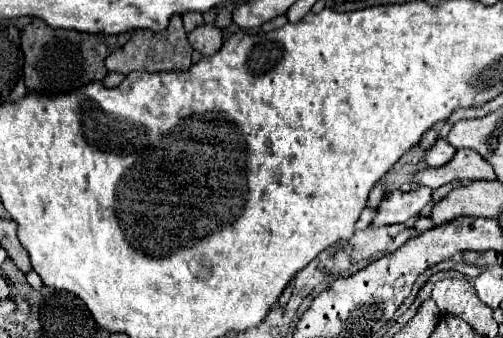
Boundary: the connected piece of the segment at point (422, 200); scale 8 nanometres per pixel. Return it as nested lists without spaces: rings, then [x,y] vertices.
[[[415,188],[411,192],[393,190],[379,208],[379,214],[375,216],[371,226],[385,226],[385,224],[397,224],[407,222],[411,216],[417,216],[429,202],[433,200],[431,188]]]

